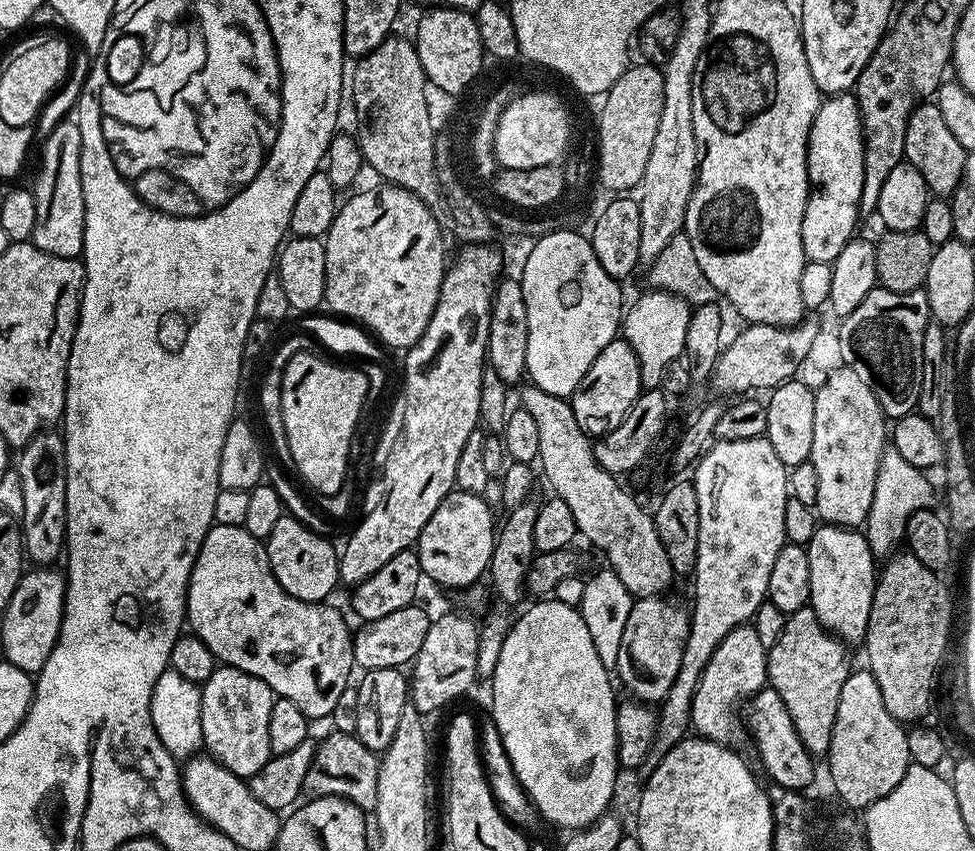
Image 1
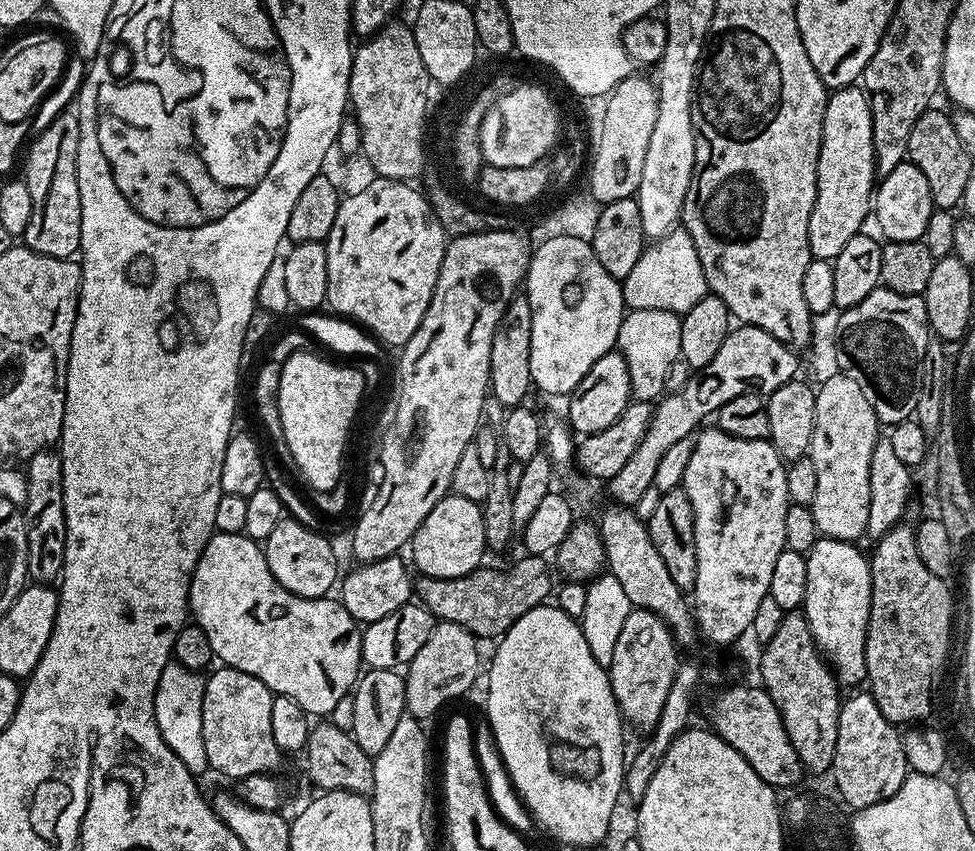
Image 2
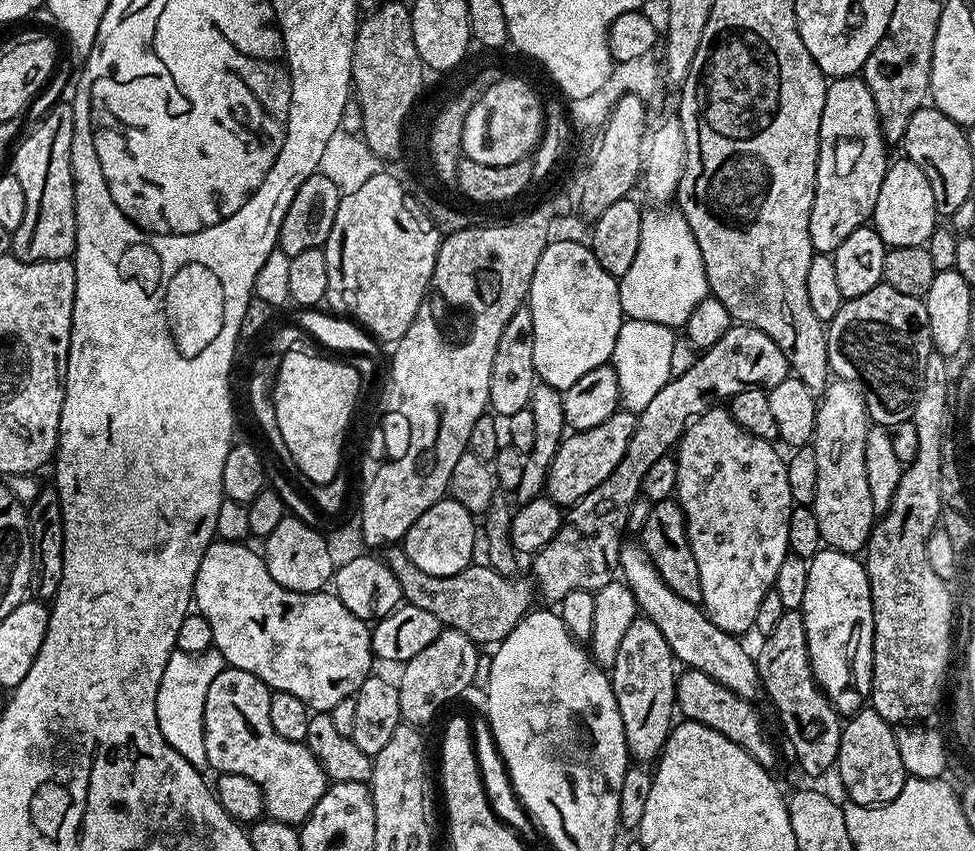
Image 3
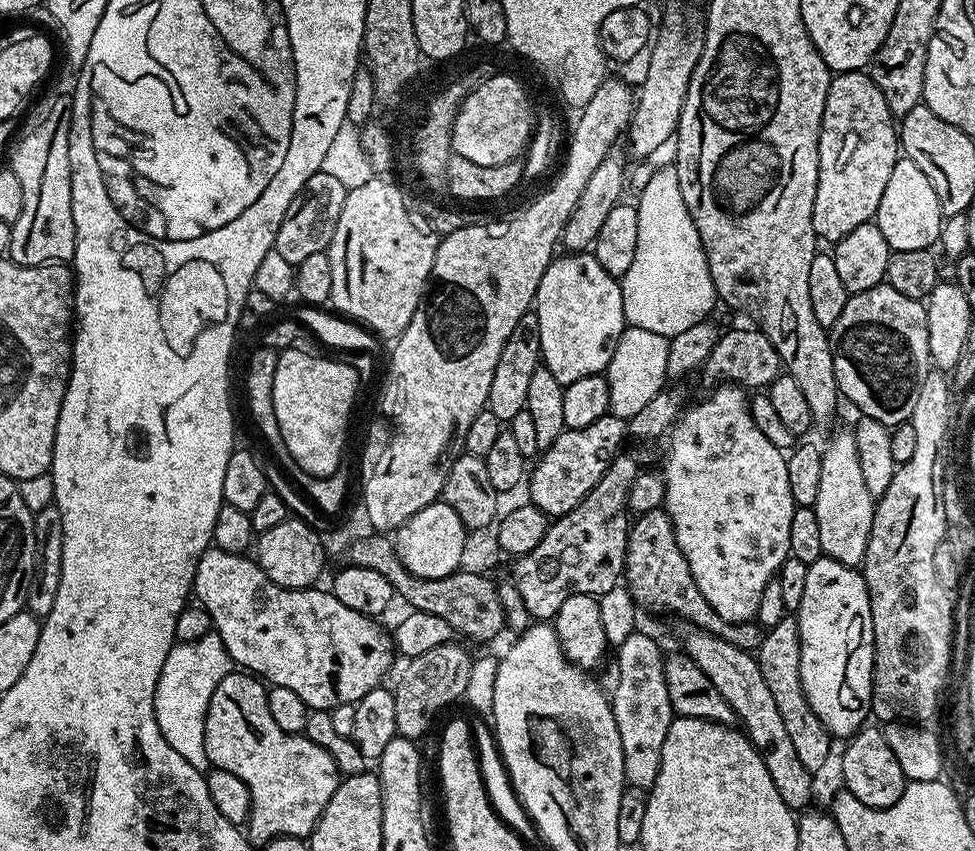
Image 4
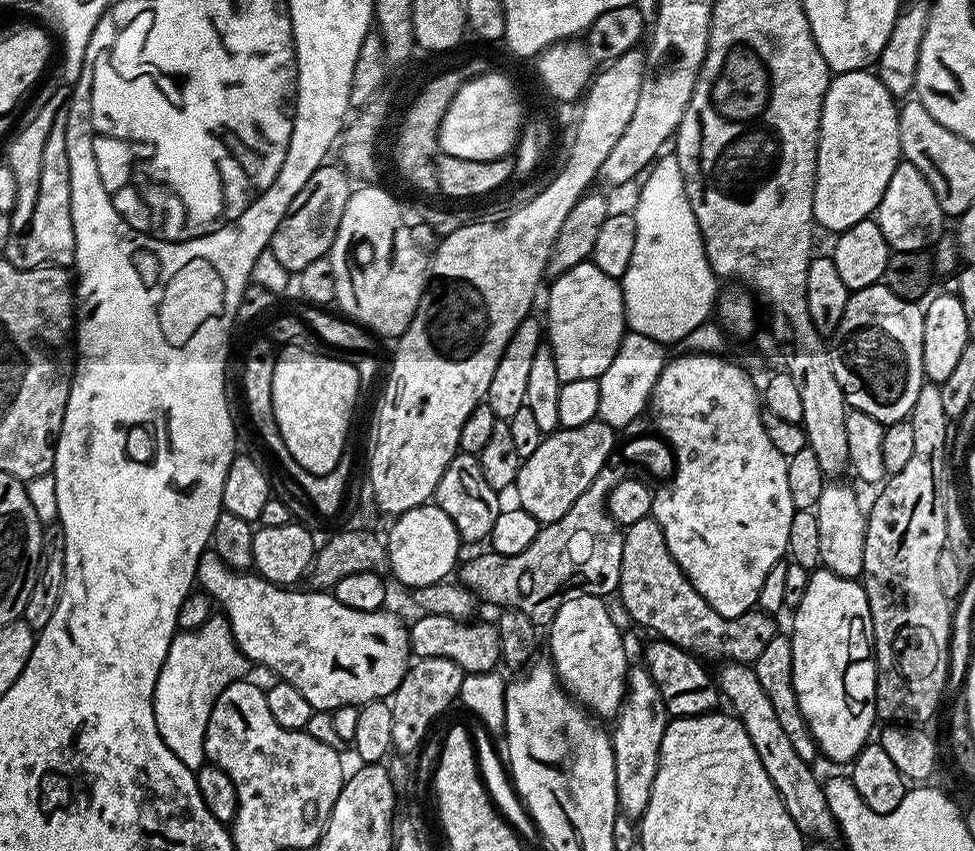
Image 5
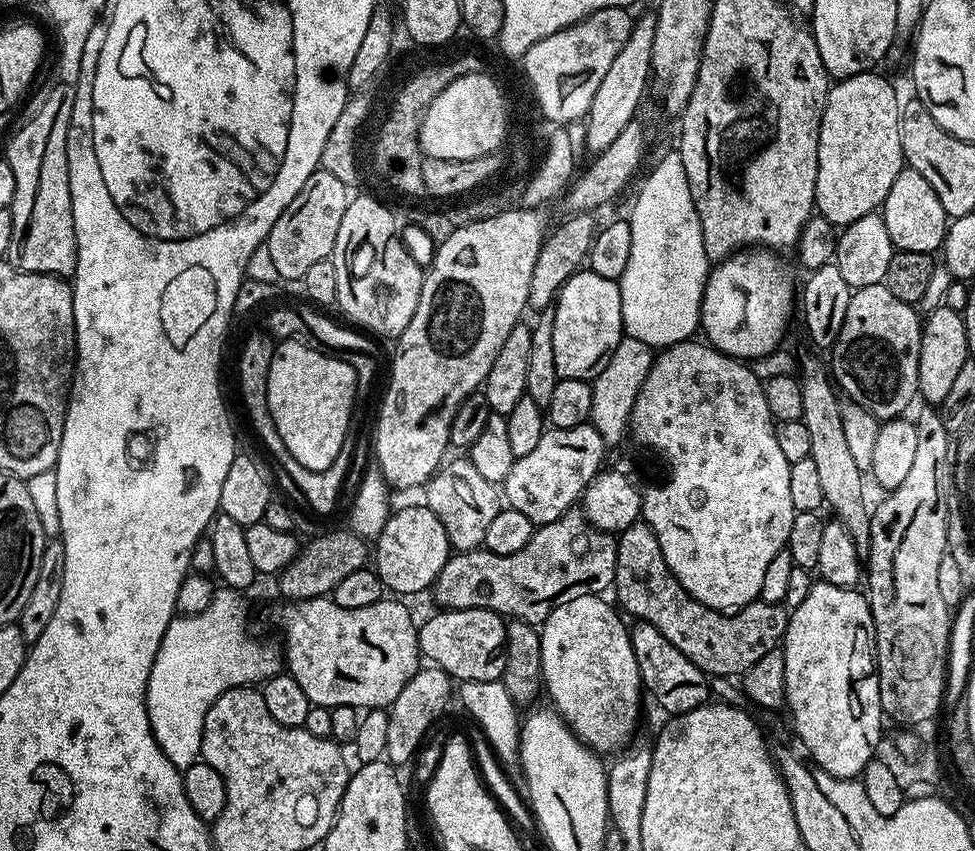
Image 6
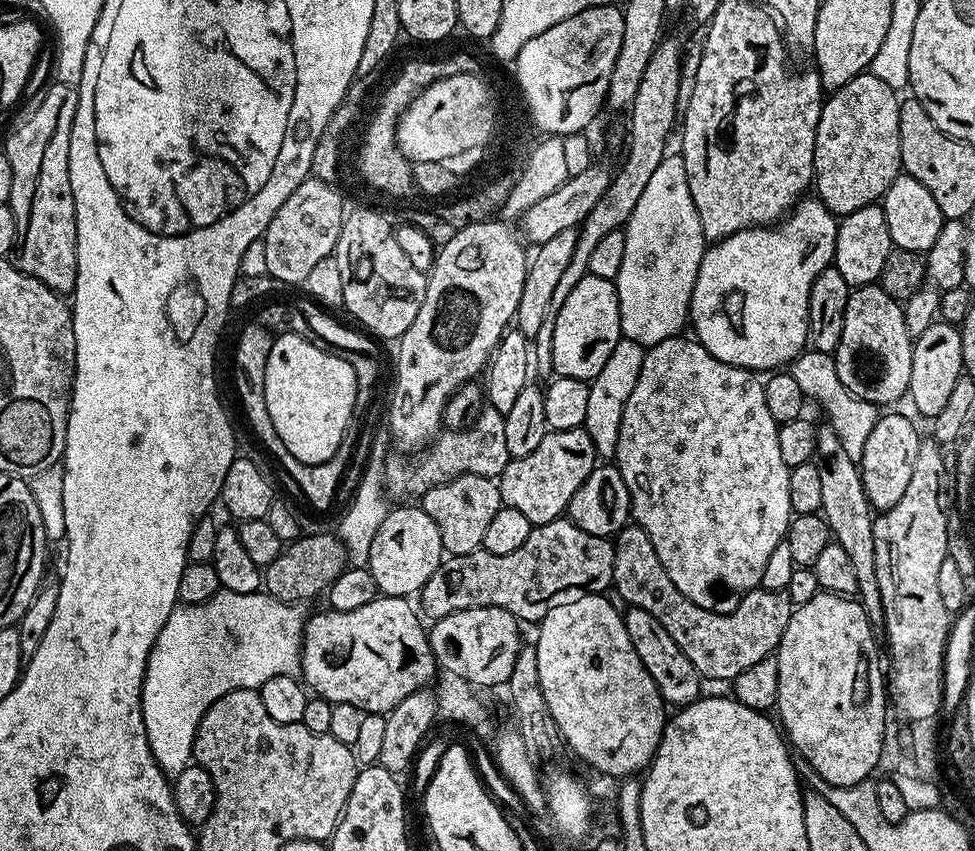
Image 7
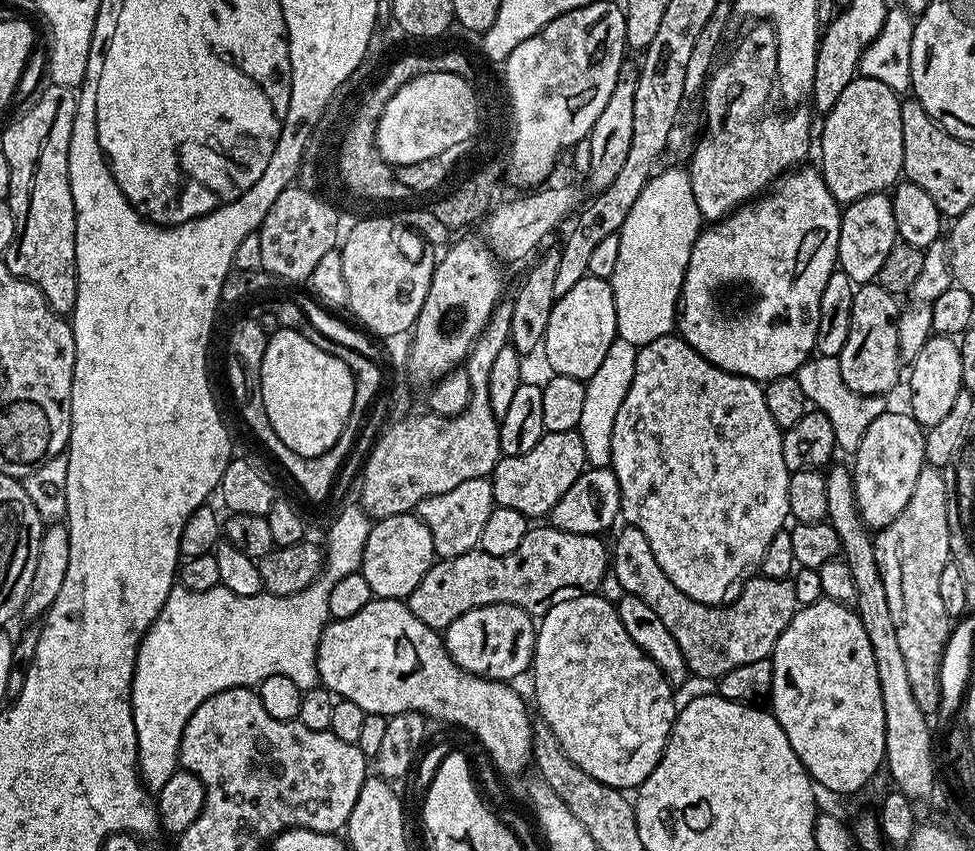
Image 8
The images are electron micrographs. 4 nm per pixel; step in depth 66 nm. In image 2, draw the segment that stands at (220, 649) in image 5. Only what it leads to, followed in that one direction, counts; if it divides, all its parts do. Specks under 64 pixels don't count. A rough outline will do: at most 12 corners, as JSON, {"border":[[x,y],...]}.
{"border":[[169,662],[158,678],[158,730],[193,774],[209,771],[205,677]]}

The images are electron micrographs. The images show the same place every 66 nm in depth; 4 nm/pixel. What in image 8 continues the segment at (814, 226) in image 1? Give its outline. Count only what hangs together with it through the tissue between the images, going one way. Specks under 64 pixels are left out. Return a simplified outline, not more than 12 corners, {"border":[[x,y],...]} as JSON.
{"border":[[857,75],[823,117],[841,206],[901,179],[901,97]]}

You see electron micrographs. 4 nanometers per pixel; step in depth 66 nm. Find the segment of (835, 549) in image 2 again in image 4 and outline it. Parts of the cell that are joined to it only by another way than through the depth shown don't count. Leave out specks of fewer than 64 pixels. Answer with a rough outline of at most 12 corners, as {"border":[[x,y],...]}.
{"border":[[808,566],[800,677],[833,738],[869,723],[876,661],[859,567]]}

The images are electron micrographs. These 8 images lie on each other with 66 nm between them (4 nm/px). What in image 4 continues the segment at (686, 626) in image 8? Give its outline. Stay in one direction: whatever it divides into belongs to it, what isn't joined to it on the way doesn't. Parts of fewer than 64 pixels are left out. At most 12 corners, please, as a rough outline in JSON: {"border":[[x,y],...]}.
{"border":[[663,508],[628,529],[624,576],[641,609],[673,612],[739,648],[759,623],[728,624],[702,598]]}

